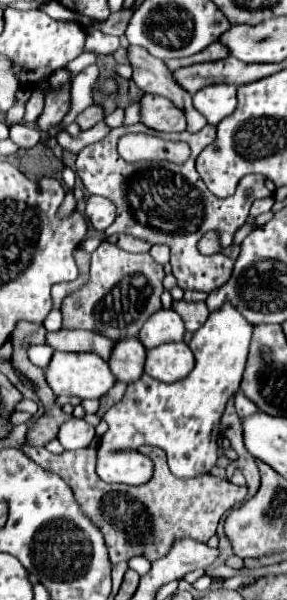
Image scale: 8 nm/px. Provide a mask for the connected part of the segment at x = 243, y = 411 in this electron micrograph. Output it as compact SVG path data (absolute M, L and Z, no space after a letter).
M237 391L237 395L235 395L235 409L237 409L239 419L251 417L251 415L255 415L259 411L257 405L253 405L253 401L249 401L241 391Z

